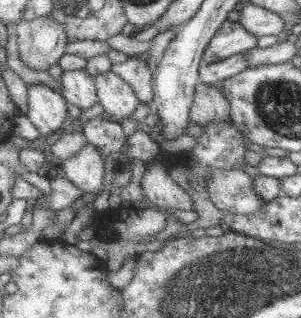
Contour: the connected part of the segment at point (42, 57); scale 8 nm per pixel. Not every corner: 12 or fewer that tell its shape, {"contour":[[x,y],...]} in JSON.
{"contour":[[53,16],[16,26],[24,64],[47,71],[68,52],[64,23]]}

